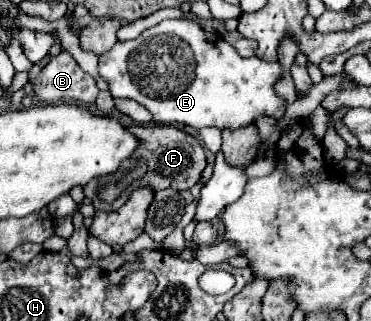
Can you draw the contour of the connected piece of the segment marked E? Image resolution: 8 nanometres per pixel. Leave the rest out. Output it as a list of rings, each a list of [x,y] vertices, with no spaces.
[[[179,18],[179,20],[165,20],[165,22],[145,30],[135,40],[117,42],[109,52],[99,56],[99,74],[107,80],[109,92],[111,92],[113,98],[133,98],[133,100],[137,100],[141,106],[145,106],[151,112],[153,122],[157,122],[157,124],[185,124],[185,126],[191,126],[191,128],[197,128],[197,130],[203,128],[203,126],[215,126],[219,130],[239,130],[239,128],[247,128],[249,124],[255,124],[259,116],[271,116],[277,122],[281,122],[283,116],[285,116],[285,106],[287,106],[287,100],[275,92],[275,82],[279,82],[281,72],[283,72],[283,68],[281,68],[279,62],[265,62],[265,60],[261,60],[257,56],[241,58],[235,52],[235,48],[231,44],[227,44],[219,34],[209,34],[209,32],[201,30],[199,24],[195,24],[191,20],[183,20],[183,18]]]

